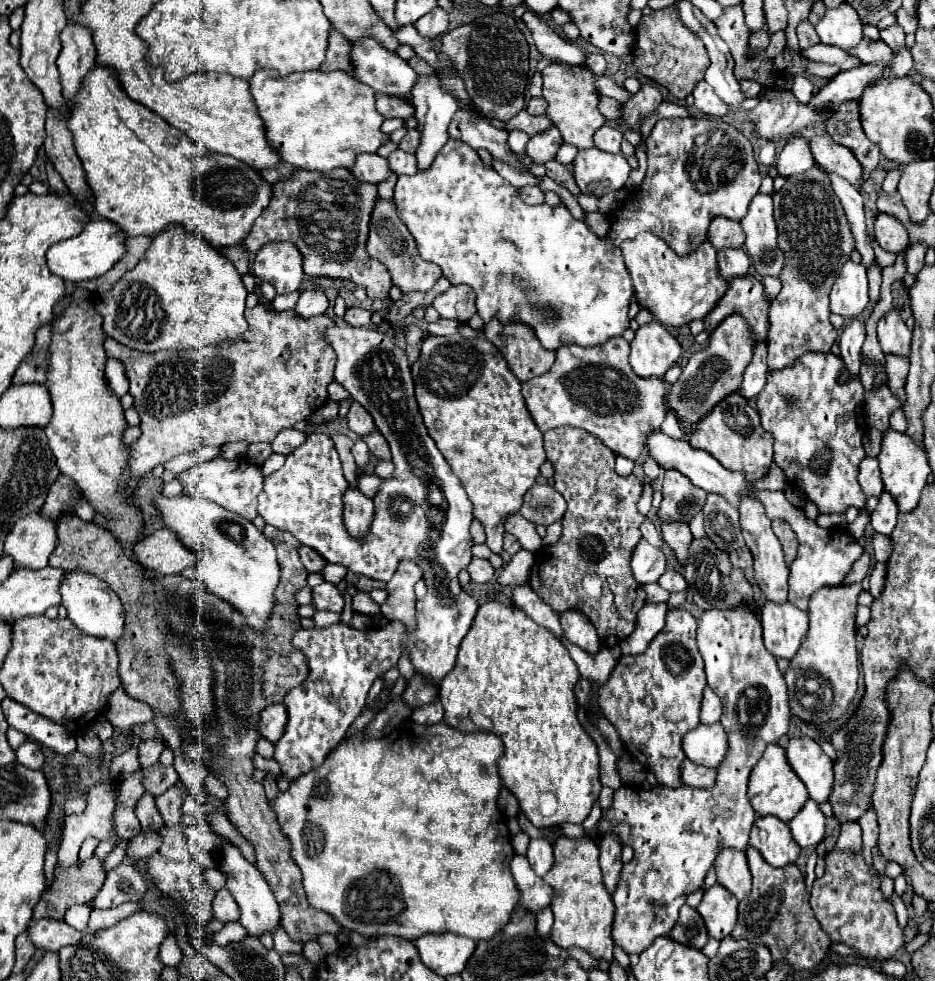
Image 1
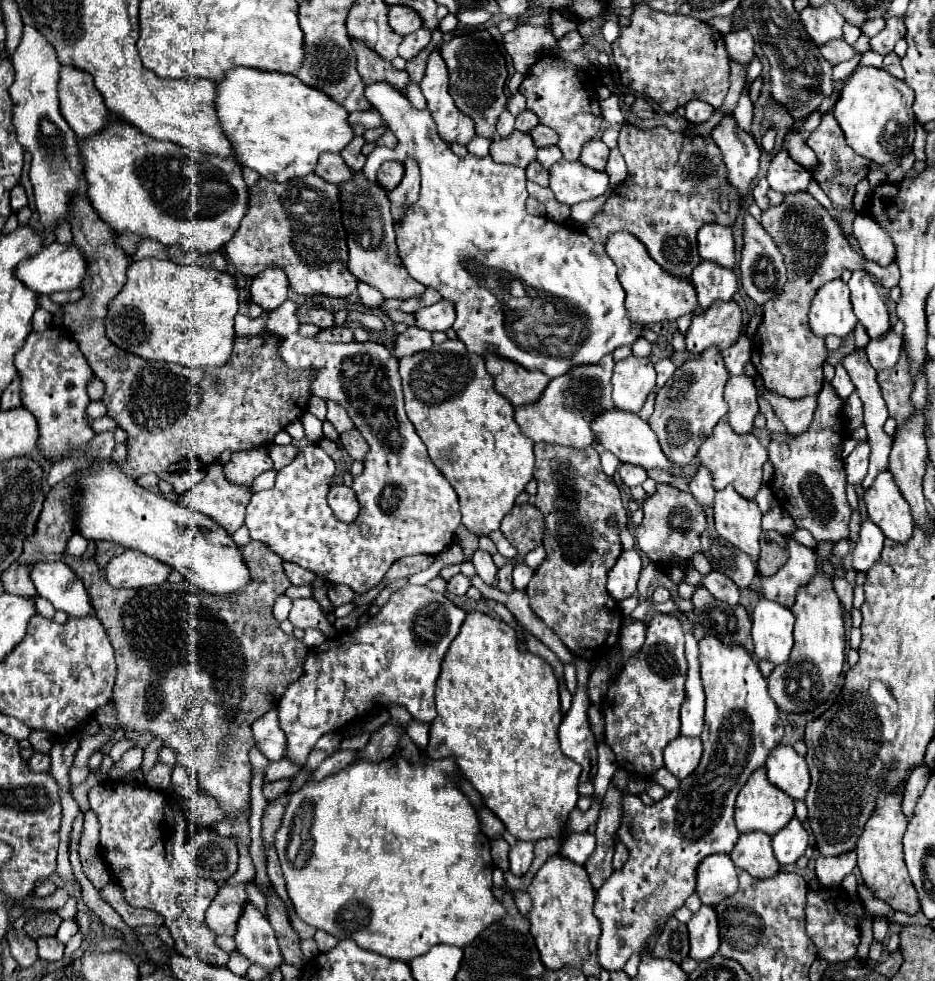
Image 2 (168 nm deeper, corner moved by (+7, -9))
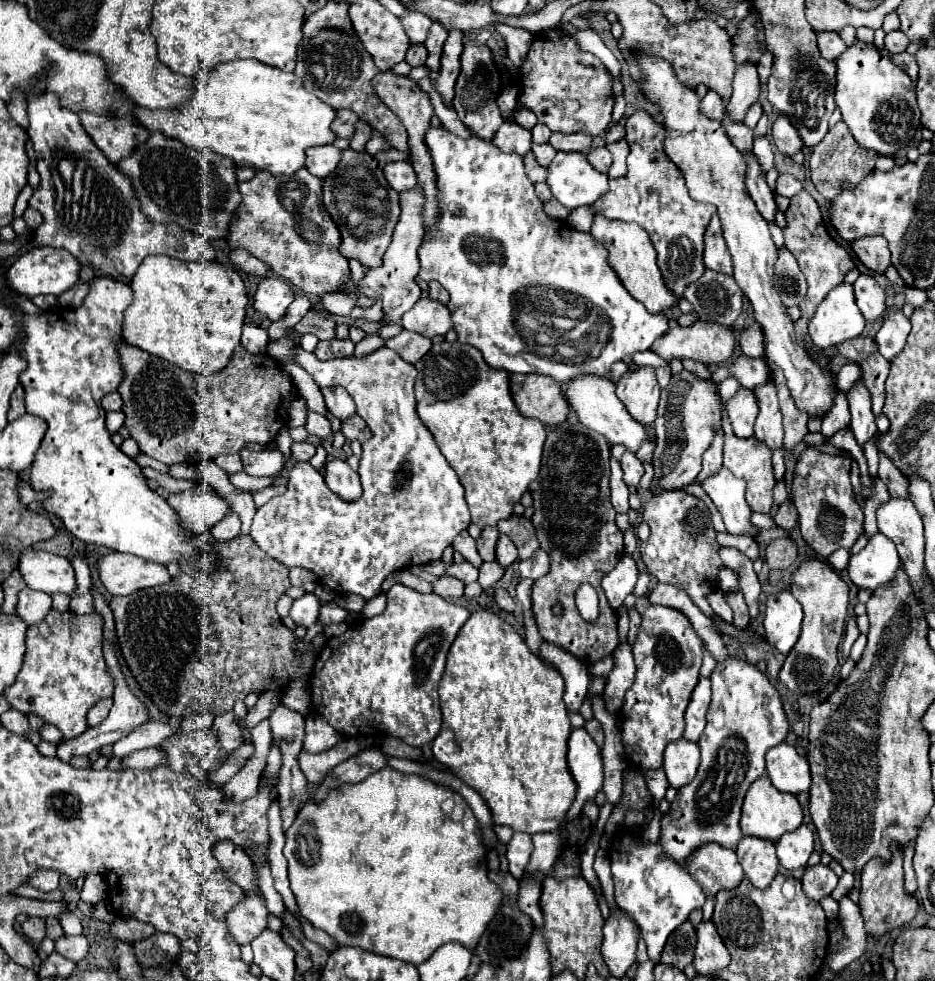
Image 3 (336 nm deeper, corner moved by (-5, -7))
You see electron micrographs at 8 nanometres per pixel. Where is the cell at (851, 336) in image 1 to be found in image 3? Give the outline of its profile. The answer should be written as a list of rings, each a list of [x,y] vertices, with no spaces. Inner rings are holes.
[[[839,391],[835,395],[833,407],[825,413],[823,417],[823,427],[821,433],[825,437],[831,437],[833,433],[837,433],[839,429],[847,429],[851,423],[851,411],[849,411],[849,403],[847,403],[847,393]]]

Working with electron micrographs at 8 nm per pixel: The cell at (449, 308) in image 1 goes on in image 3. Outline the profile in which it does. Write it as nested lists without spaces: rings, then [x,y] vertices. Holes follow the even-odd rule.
[[[421,299],[415,303],[415,307],[403,315],[401,325],[407,331],[415,331],[425,337],[445,335],[453,329],[449,307],[433,299]]]

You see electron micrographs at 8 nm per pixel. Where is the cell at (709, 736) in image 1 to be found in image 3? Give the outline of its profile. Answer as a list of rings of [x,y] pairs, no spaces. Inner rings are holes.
[[[679,739],[671,745],[667,745],[665,757],[663,757],[663,769],[667,773],[669,785],[679,789],[679,787],[691,783],[699,769],[699,763],[701,763],[701,753],[699,753],[697,743]]]

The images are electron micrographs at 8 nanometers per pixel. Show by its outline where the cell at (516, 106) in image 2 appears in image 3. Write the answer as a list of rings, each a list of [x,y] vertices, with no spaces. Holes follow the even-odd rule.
[[[517,107],[517,111],[515,111],[515,123],[519,123],[525,129],[533,129],[533,125],[537,123],[537,117],[535,117],[535,113],[531,109]]]

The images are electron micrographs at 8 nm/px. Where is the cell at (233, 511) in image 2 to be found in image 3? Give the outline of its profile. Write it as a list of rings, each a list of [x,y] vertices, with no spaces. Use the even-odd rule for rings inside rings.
[[[231,511],[229,515],[225,515],[213,529],[211,529],[211,535],[217,539],[217,541],[231,541],[233,537],[237,537],[241,531],[241,521],[239,521],[239,515],[235,511]]]

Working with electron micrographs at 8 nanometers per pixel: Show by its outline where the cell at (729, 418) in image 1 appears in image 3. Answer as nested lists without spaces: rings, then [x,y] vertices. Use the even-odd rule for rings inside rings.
[[[729,419],[723,421],[723,439],[725,439],[725,447],[723,447],[723,467],[727,467],[735,477],[745,479],[747,481],[747,503],[751,505],[753,511],[759,513],[769,513],[773,507],[773,467],[771,467],[771,449],[767,445],[763,445],[763,441],[749,437],[749,439],[741,439],[737,435],[733,435],[733,427],[729,423]]]

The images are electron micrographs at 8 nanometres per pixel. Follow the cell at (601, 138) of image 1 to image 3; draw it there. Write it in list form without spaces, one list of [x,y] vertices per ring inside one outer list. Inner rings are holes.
[[[605,145],[591,149],[591,151],[587,153],[587,159],[589,159],[589,163],[591,163],[597,171],[601,171],[601,173],[607,173],[609,167],[611,167],[611,163],[613,163],[611,151],[609,151]]]

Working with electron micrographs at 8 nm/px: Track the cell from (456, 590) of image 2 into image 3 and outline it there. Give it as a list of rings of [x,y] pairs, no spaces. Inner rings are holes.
[[[443,575],[441,579],[437,579],[433,583],[433,593],[439,593],[441,597],[453,597],[453,599],[459,599],[465,591],[465,583],[457,577],[451,577],[451,575]]]

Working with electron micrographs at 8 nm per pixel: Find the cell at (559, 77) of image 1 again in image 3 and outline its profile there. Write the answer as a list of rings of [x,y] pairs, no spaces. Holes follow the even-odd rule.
[[[547,29],[535,35],[527,61],[519,71],[519,105],[529,107],[539,123],[551,131],[577,133],[583,131],[591,137],[601,135],[611,123],[613,93],[611,75],[605,65],[591,53],[577,47],[571,35],[559,33],[559,29]]]

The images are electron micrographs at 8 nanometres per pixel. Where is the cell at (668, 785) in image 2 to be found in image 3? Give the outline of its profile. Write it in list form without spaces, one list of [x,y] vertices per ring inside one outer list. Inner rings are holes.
[[[655,769],[655,771],[643,771],[645,775],[645,781],[649,785],[649,791],[653,795],[653,799],[659,803],[663,797],[665,797],[665,791],[669,787],[669,781],[665,777],[665,771],[663,769]]]

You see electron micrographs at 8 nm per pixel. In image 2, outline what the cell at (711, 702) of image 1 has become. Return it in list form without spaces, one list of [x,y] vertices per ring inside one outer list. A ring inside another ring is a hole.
[[[679,617],[685,629],[687,637],[687,661],[689,661],[689,671],[687,671],[687,681],[685,681],[685,701],[681,707],[681,735],[685,737],[699,737],[703,731],[703,715],[705,715],[705,695],[703,695],[703,685],[699,677],[699,651],[697,651],[697,641],[689,633],[691,621],[687,617]]]

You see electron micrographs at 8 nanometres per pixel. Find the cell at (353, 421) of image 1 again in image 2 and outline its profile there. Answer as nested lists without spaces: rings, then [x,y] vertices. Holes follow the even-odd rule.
[[[327,401],[327,421],[339,431],[339,433],[345,433],[345,431],[351,431],[355,429],[355,425],[351,423],[347,411],[343,411],[343,407]]]

